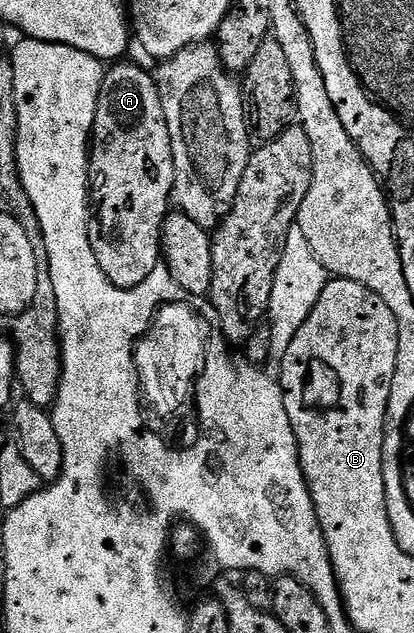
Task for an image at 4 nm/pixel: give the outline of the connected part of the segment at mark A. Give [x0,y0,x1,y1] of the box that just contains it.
[88,61,174,287]

